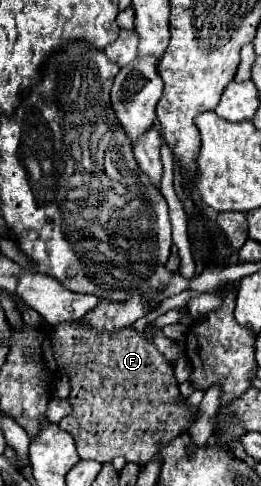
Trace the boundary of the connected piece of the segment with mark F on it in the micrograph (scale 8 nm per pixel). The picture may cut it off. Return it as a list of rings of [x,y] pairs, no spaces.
[[[83,319],[71,321],[71,325],[55,325],[51,331],[51,347],[61,371],[69,375],[68,399],[75,414],[63,417],[59,427],[73,433],[81,459],[107,463],[115,457],[125,457],[127,461],[143,467],[159,451],[161,443],[171,441],[199,419],[199,411],[193,413],[187,405],[187,399],[181,397],[171,363],[165,359],[163,353],[157,351],[155,343],[145,339],[143,331],[137,331],[131,325],[121,327],[119,331],[95,331],[91,325],[83,323]]]

